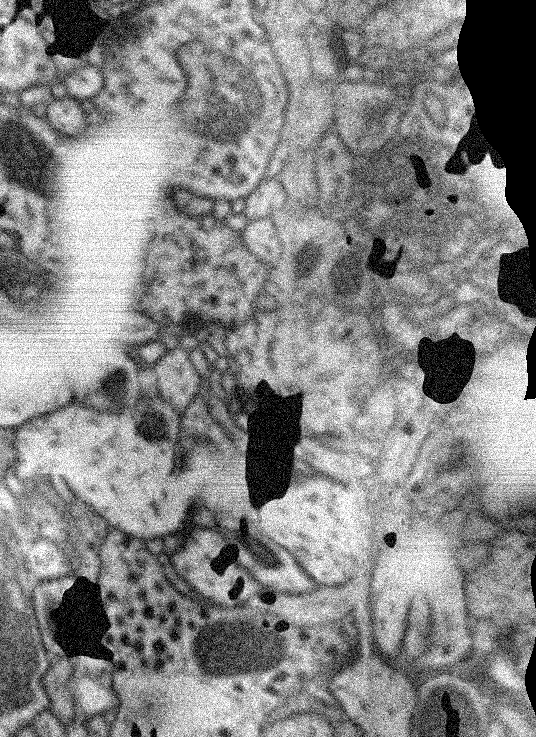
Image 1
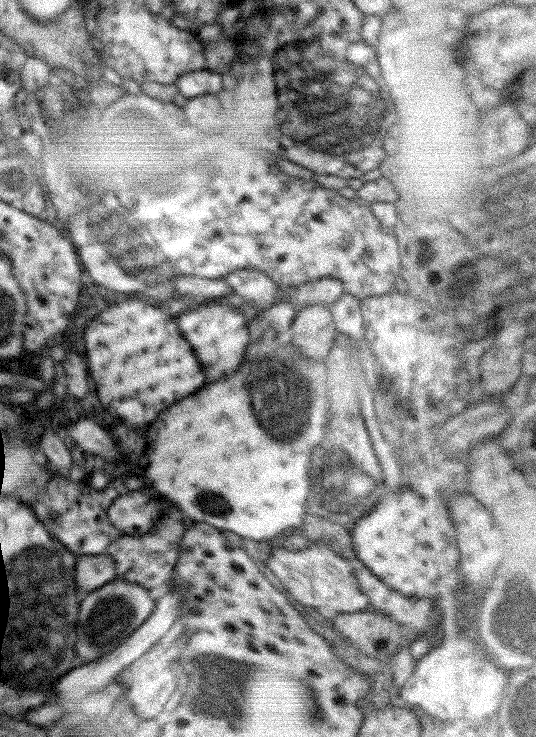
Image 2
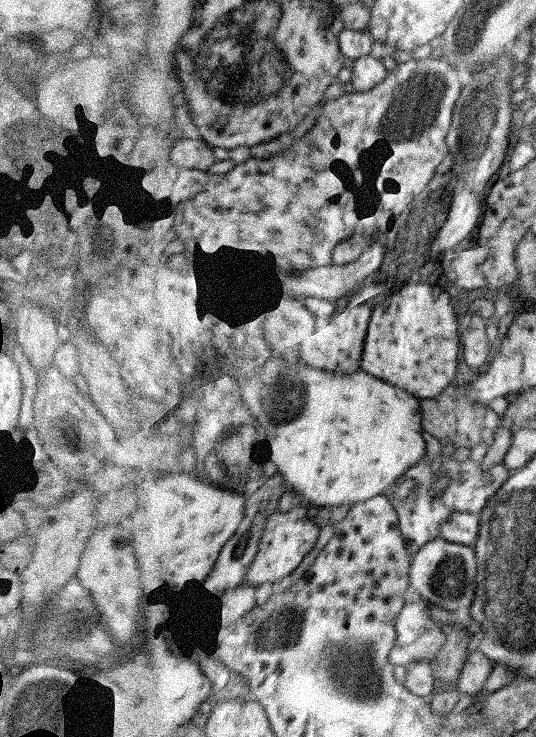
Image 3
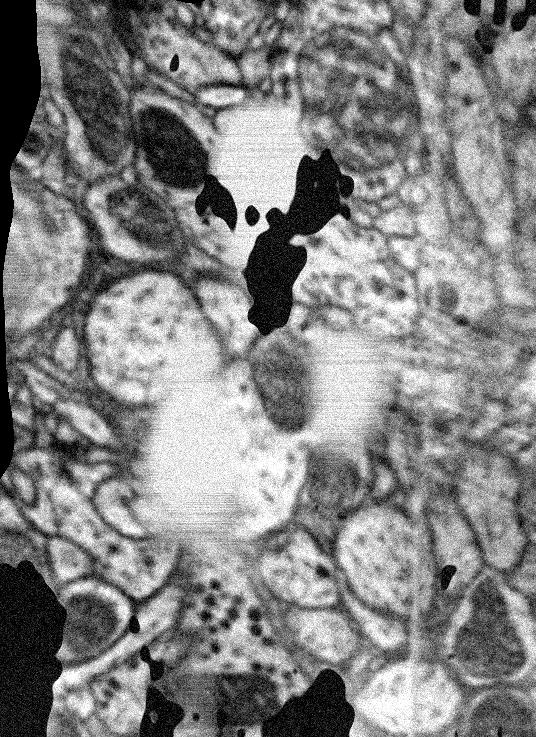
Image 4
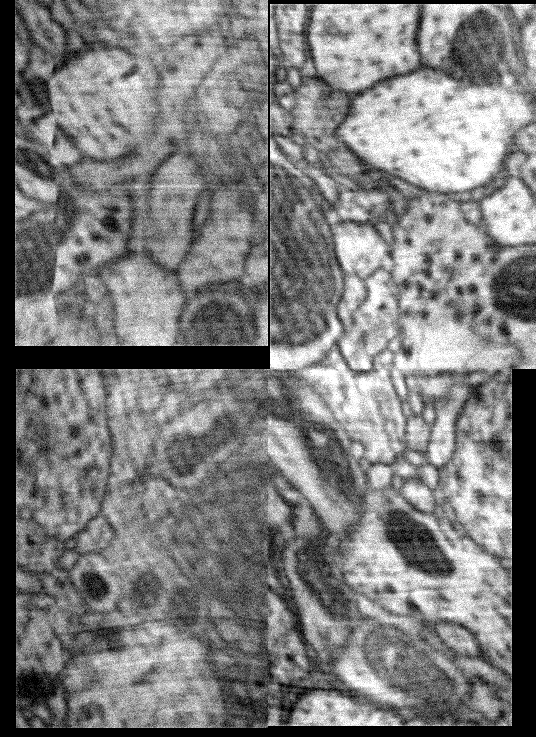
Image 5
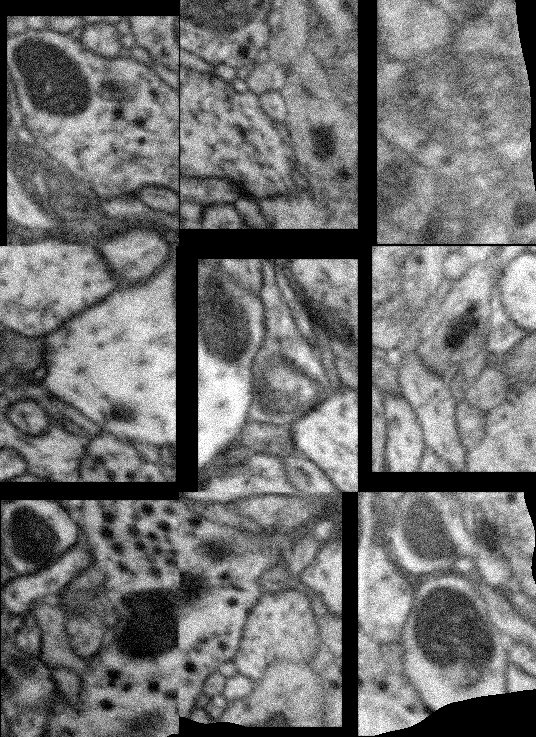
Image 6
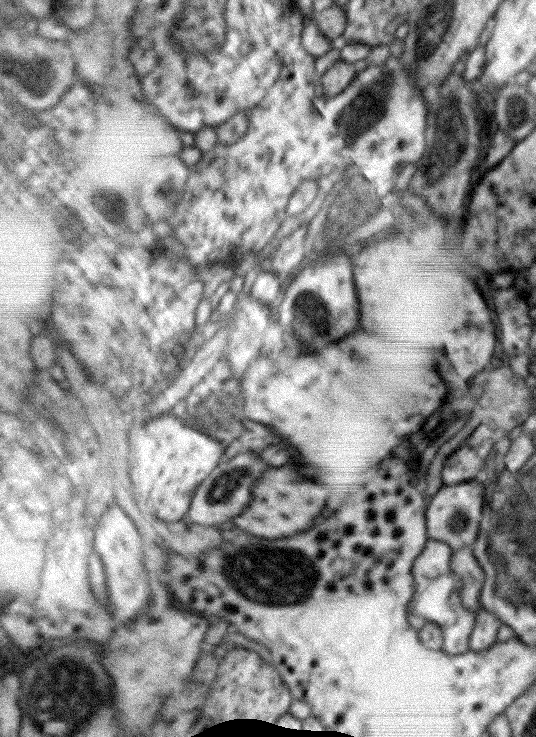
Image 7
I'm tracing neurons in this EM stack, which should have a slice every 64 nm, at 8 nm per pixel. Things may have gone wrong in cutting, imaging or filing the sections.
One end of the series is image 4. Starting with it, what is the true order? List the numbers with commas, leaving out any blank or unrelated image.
4, 2, 6, 3, 1, 7, 5

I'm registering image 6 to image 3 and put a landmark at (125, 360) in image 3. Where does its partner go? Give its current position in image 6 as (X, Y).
(389, 280)

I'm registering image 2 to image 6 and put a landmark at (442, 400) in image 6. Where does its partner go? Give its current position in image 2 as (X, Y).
(530, 510)

